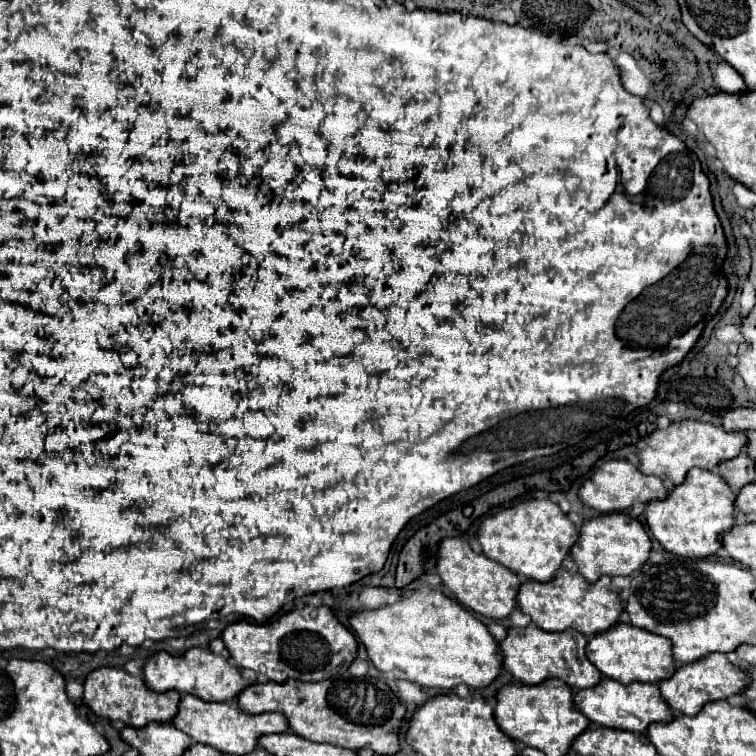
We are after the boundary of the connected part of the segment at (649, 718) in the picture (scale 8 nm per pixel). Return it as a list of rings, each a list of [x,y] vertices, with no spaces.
[[[604,678],[594,688],[574,692],[574,702],[576,702],[578,710],[582,710],[584,716],[590,718],[592,724],[628,730],[628,732],[640,732],[640,734],[646,734],[648,726],[654,722],[670,722],[676,718],[672,708],[662,698],[658,684],[644,684],[644,682],[622,684],[612,678]]]

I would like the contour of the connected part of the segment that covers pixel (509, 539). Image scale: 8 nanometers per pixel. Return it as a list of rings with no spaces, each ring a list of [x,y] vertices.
[[[524,500],[512,508],[502,508],[494,516],[488,516],[478,530],[478,542],[482,544],[484,556],[500,562],[520,578],[536,582],[550,582],[556,576],[576,540],[576,526],[560,506],[550,500]]]

